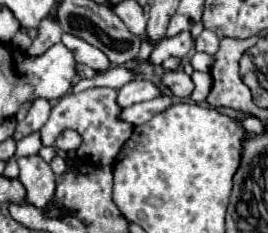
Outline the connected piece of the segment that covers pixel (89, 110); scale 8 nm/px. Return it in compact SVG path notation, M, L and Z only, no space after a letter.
M96 87L77 94L67 94L52 108L47 124L41 128L41 140L45 146L53 146L57 136L63 130L71 128L79 132L83 138L83 144L79 146L79 158L91 160L99 166L109 166L119 154L121 146L129 140L129 134L133 132L133 124L121 120L119 114L121 114L121 106L117 104L115 88Z

